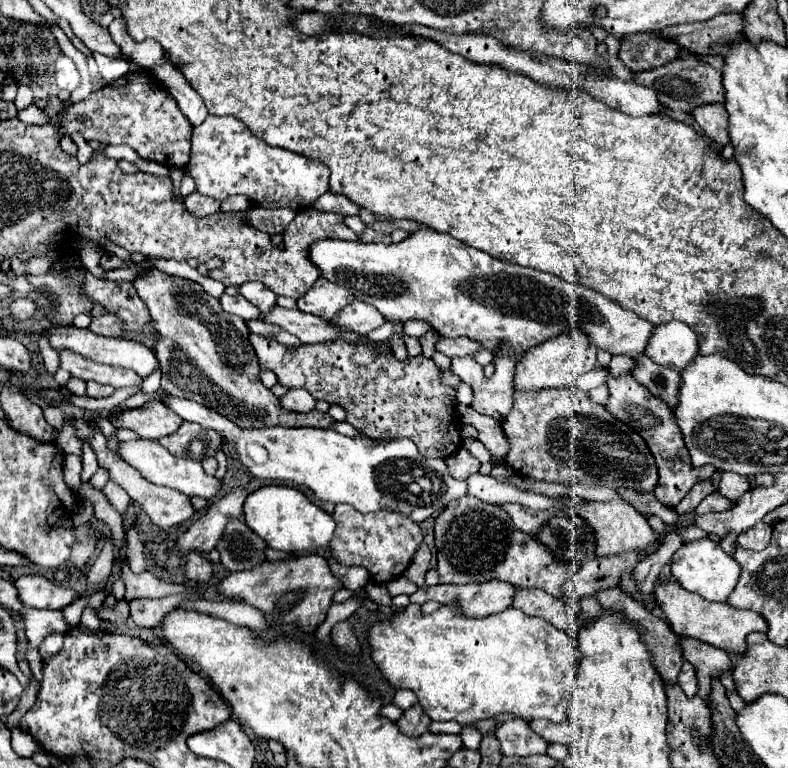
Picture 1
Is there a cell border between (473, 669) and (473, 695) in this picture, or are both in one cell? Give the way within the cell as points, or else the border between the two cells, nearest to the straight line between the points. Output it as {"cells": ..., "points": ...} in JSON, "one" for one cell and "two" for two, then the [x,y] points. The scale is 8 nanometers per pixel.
{"cells":"one","points":[[465,675]]}

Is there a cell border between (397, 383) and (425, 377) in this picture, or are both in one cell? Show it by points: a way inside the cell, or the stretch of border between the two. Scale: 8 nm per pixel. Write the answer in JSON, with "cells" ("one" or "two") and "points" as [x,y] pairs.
{"cells":"one","points":[[422,377]]}

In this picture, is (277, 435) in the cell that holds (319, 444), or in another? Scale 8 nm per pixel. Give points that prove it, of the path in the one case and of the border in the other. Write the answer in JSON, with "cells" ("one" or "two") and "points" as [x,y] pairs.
{"cells":"one","points":[[298,444]]}

